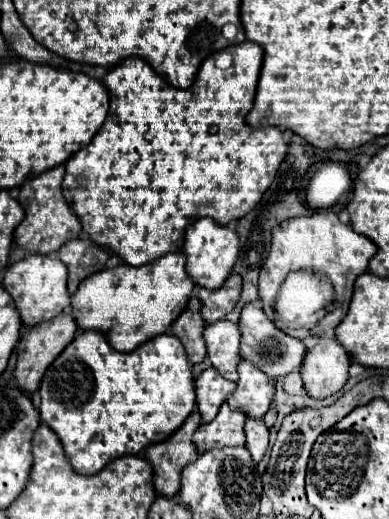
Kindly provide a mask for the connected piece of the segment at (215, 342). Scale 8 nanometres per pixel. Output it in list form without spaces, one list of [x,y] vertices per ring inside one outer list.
[[[216,321],[212,325],[206,325],[204,329],[204,343],[208,357],[212,361],[212,367],[220,371],[230,381],[238,379],[236,367],[242,361],[238,355],[240,347],[240,331],[236,323],[230,321]]]

